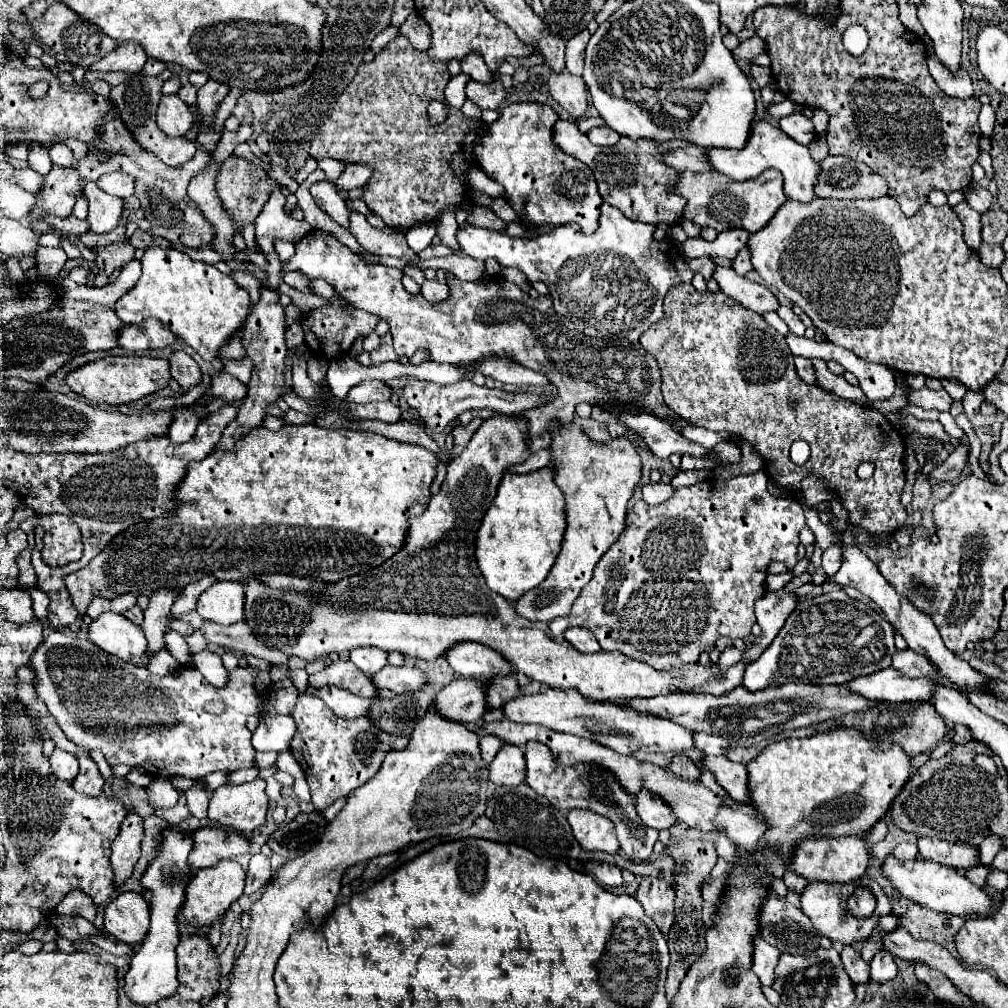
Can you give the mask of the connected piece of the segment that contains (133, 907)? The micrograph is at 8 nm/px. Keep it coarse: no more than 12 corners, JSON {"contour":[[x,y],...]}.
{"contour":[[122,892],[104,908],[104,930],[138,944],[150,926],[142,894]]}

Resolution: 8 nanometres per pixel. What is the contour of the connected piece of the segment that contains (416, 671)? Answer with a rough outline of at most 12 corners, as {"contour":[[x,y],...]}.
{"contour":[[384,666],[372,684],[394,694],[416,692],[426,676],[416,666]]}

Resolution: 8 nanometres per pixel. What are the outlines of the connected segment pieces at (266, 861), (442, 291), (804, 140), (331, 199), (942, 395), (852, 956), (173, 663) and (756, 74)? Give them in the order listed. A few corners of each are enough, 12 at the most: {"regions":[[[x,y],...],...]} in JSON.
{"regions":[[[256,854],[246,872],[244,894],[254,894],[272,880],[270,858]],[[426,280],[420,294],[428,302],[442,302],[448,298],[448,286]],[[800,112],[780,118],[780,128],[798,144],[814,138],[812,120]],[[330,180],[314,182],[310,194],[340,226],[348,228],[348,208]],[[904,384],[910,404],[920,408],[948,410],[952,398],[946,390]],[[852,946],[840,958],[854,984],[870,980],[870,966]],[[168,650],[150,658],[146,668],[166,676],[178,672],[180,664]],[[752,64],[752,78],[760,88],[772,82],[770,68]]]}

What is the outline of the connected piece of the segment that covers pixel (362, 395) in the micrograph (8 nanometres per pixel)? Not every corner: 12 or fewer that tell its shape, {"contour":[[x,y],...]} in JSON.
{"contour":[[382,380],[356,384],[346,400],[368,404],[390,400],[392,388]]}

